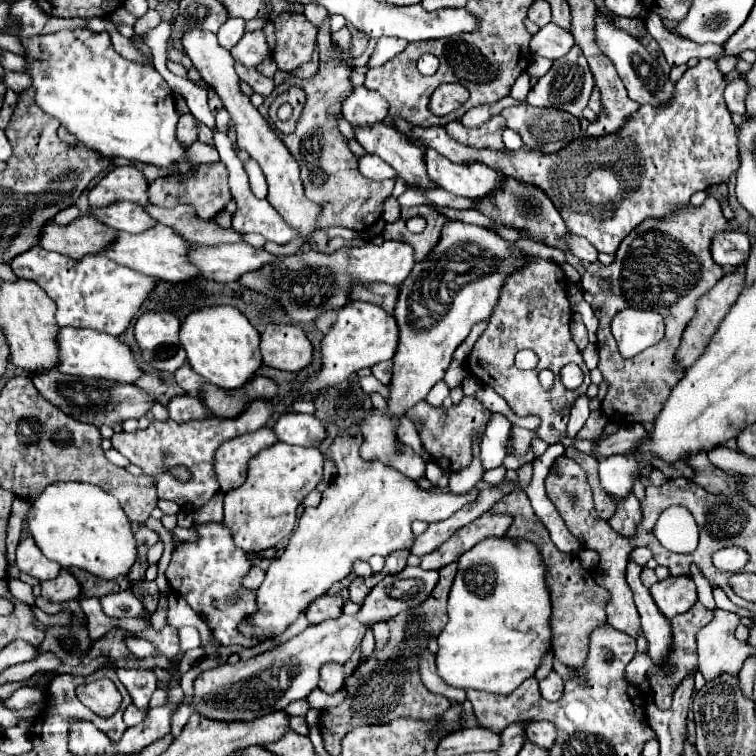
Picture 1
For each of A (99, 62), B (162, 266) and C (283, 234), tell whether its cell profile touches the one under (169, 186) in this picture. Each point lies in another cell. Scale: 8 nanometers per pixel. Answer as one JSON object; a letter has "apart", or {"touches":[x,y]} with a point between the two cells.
{"A":{"touches":[185,177]},"B":"apart","C":{"touches":[227,178]}}

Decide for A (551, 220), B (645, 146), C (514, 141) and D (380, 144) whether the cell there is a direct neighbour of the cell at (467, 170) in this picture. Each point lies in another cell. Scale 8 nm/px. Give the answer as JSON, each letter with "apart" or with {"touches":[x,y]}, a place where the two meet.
{"A":{"touches":[494,192]},"B":{"touches":[465,163]},"C":"apart","D":{"touches":[426,169]}}

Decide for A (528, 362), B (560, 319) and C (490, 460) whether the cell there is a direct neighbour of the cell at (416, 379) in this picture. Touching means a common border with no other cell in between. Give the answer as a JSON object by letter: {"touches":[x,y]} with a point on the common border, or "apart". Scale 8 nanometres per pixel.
{"A":"apart","B":{"touches":[504,282]},"C":"apart"}

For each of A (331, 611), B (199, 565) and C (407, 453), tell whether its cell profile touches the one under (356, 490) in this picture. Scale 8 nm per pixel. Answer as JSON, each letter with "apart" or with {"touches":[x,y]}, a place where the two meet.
{"A":{"touches":[312,601]},"B":{"touches":[248,618]},"C":{"touches":[379,459]}}

